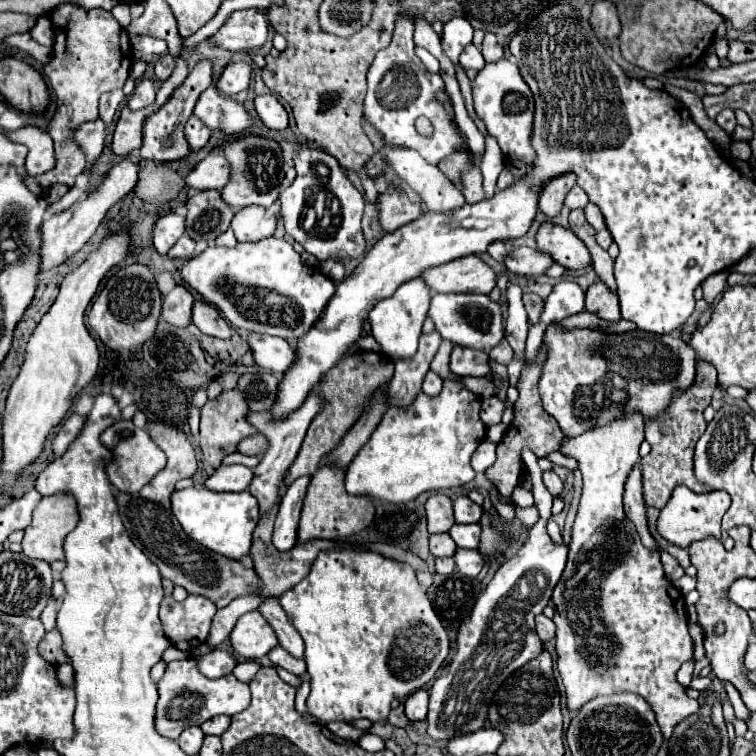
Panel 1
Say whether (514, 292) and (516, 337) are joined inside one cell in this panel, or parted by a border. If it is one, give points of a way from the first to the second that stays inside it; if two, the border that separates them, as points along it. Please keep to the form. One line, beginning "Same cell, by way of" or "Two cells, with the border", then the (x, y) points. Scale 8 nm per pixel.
Same cell, by way of (517, 315)

